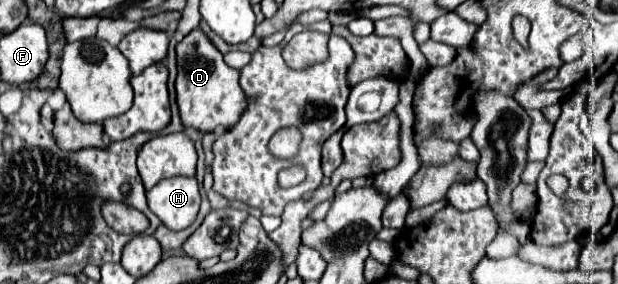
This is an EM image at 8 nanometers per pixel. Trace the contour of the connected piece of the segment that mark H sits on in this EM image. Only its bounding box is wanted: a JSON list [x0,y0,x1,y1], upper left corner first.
[147,178,201,230]

